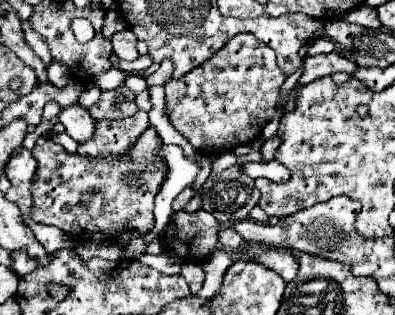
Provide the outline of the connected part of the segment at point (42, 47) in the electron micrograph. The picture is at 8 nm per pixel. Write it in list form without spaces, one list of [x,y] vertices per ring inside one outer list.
[[[30,20],[24,22],[24,34],[26,34],[26,42],[32,46],[32,50],[42,58],[42,62],[48,66],[52,62],[52,56],[50,56],[50,48],[48,48],[48,42],[42,34],[38,34],[32,26],[30,26]]]

